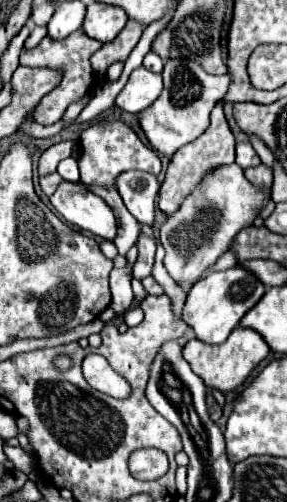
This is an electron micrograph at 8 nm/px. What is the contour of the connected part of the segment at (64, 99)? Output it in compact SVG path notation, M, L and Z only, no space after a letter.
M77 30L73 34L69 34L67 38L63 40L53 40L49 36L45 36L39 46L31 48L31 50L21 50L21 56L19 56L19 64L21 66L39 66L39 68L59 68L63 70L63 80L59 86L55 86L49 94L45 94L41 98L41 102L37 104L35 108L35 122L39 124L51 124L51 122L57 122L63 118L67 106L71 102L75 102L77 98L81 98L85 92L89 92L93 88L93 70L91 70L91 64L89 64L89 58L95 50L99 50L99 42L93 40L93 38L87 38L87 34L83 34L83 30Z

